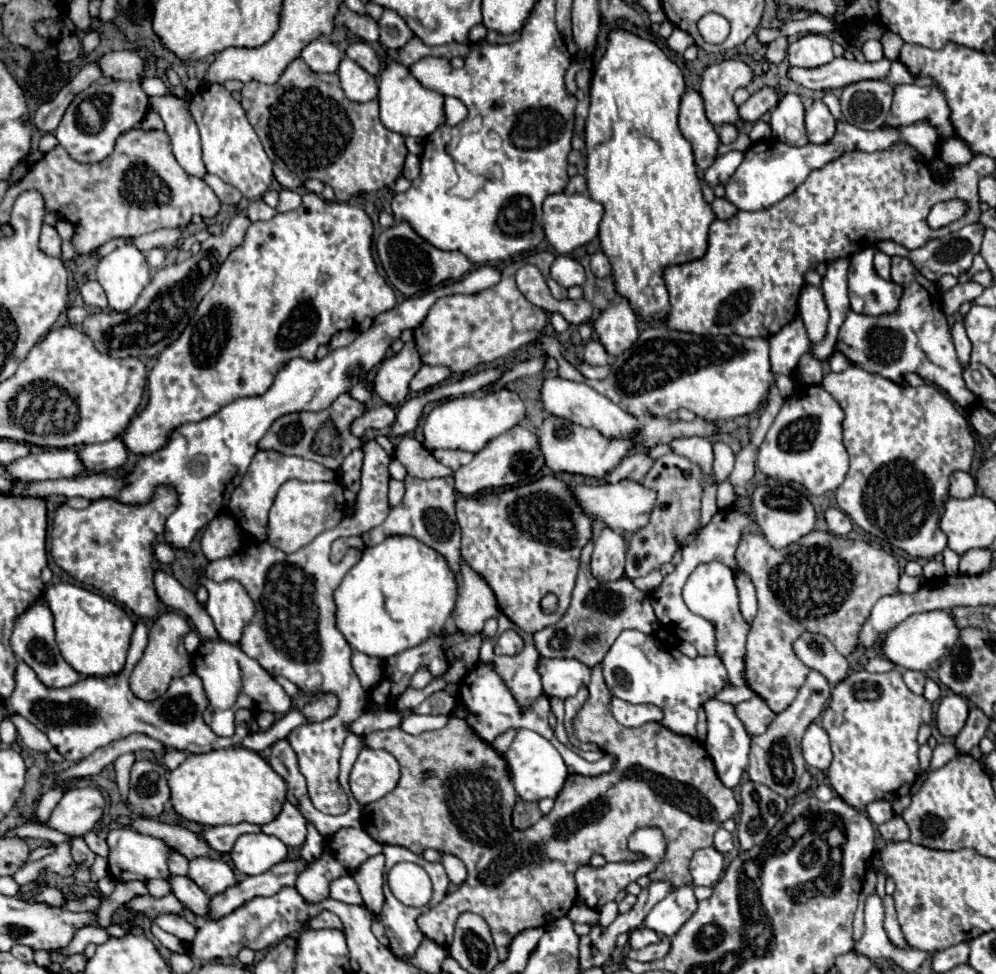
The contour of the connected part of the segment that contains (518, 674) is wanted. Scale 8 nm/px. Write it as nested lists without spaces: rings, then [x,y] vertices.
[[[499,614],[497,620],[499,620],[497,636],[511,628],[511,630],[517,630],[517,634],[519,634],[521,638],[527,638],[527,646],[523,648],[521,654],[517,654],[515,658],[509,658],[509,656],[497,656],[497,654],[493,652],[493,648],[495,648],[495,640],[483,640],[481,650],[479,650],[479,664],[481,664],[481,666],[491,666],[491,668],[499,674],[499,678],[503,680],[503,684],[509,688],[509,692],[511,692],[513,698],[517,700],[519,708],[529,708],[539,696],[543,696],[541,680],[539,680],[539,674],[537,674],[537,658],[539,658],[539,652],[537,652],[537,648],[535,648],[535,644],[533,644],[533,636],[527,634],[527,632],[523,632],[523,630],[519,630],[519,628],[517,628],[517,626],[505,616],[505,614]]]

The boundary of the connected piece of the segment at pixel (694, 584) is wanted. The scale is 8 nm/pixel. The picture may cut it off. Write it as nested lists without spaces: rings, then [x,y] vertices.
[[[721,562],[697,566],[683,588],[683,600],[691,612],[703,616],[715,626],[715,638],[717,638],[715,650],[727,668],[729,686],[745,684],[745,644],[749,634],[749,622],[743,618],[739,610],[739,594],[737,594],[733,570]]]

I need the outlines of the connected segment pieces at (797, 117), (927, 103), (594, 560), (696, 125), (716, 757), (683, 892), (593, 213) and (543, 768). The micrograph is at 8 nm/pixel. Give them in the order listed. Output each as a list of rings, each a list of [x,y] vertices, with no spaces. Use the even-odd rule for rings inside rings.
[[[785,94],[785,98],[777,104],[777,108],[771,112],[771,130],[773,138],[801,146],[807,142],[805,136],[805,124],[803,124],[803,104],[797,94]]]
[[[903,84],[895,86],[893,106],[885,126],[901,126],[917,120],[929,118],[929,122],[939,130],[939,138],[945,140],[955,134],[951,124],[951,110],[939,86],[917,86]]]
[[[603,528],[595,538],[595,548],[591,556],[591,572],[597,580],[619,580],[625,574],[625,540],[619,532]]]
[[[689,90],[683,94],[679,110],[679,130],[693,146],[697,168],[707,170],[717,156],[719,136],[715,132],[715,126],[705,116],[699,92]]]
[[[709,698],[703,704],[703,708],[707,712],[707,740],[705,740],[707,752],[709,752],[709,756],[711,756],[713,764],[715,764],[715,770],[717,770],[719,780],[727,788],[733,788],[733,786],[737,786],[741,782],[741,776],[743,776],[743,772],[749,766],[751,734],[747,732],[745,724],[739,720],[733,704],[721,702],[721,700],[715,700],[715,698]]]
[[[691,886],[671,890],[645,918],[645,926],[659,936],[675,936],[679,928],[697,912],[697,898]]]
[[[551,194],[543,202],[543,228],[545,238],[555,248],[557,254],[569,254],[585,244],[589,244],[599,230],[599,222],[603,218],[603,206],[595,200],[591,200],[585,194]]]
[[[519,730],[515,740],[511,742],[509,750],[503,754],[503,758],[507,760],[507,770],[511,774],[515,792],[527,802],[539,802],[543,798],[555,798],[565,784],[567,766],[561,758],[561,754],[553,748],[553,744],[547,738],[543,738],[537,732]]]

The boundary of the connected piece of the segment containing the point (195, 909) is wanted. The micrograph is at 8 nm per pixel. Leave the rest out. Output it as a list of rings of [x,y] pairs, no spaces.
[[[171,876],[169,878],[173,886],[173,894],[177,894],[177,900],[187,906],[195,916],[207,916],[209,914],[209,904],[211,898],[191,880],[191,878],[181,878],[181,876]]]

